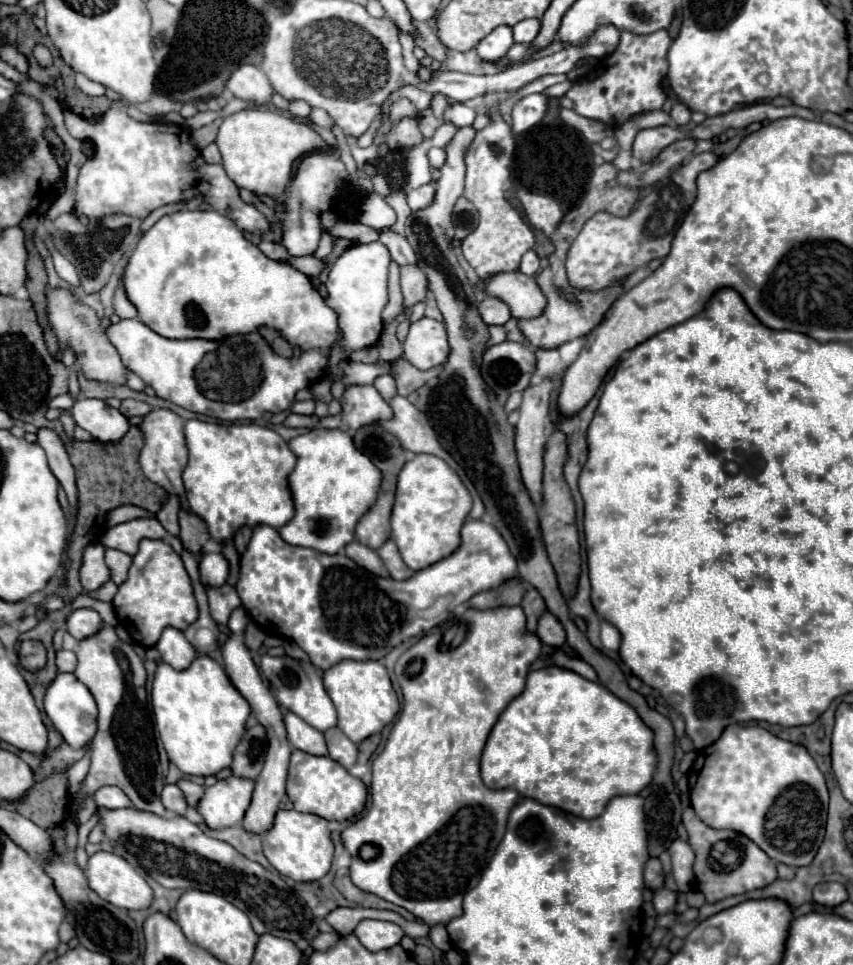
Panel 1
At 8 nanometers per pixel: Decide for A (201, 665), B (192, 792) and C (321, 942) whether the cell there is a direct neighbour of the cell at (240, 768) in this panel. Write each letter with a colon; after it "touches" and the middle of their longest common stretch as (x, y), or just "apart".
A: touches (236, 747)
B: apart
C: apart

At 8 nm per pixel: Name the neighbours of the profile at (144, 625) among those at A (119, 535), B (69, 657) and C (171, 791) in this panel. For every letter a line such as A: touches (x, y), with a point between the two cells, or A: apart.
A: touches (147, 538)
B: apart
C: apart

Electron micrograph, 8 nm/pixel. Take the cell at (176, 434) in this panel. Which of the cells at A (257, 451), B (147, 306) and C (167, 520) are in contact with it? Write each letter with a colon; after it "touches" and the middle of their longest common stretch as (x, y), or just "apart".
A: touches (185, 466)
B: apart
C: touches (177, 499)

